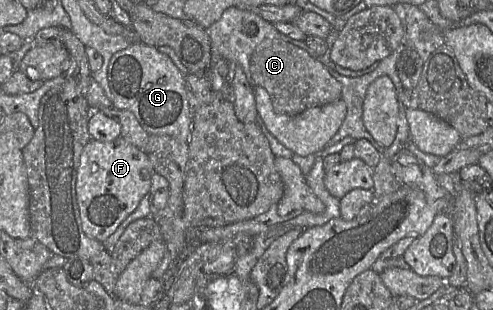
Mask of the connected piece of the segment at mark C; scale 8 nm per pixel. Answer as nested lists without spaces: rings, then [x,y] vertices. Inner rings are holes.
[[[265,39],[257,45],[250,58],[250,72],[255,85],[268,91],[274,111],[279,114],[298,115],[342,97],[342,84],[319,59],[280,39]]]

